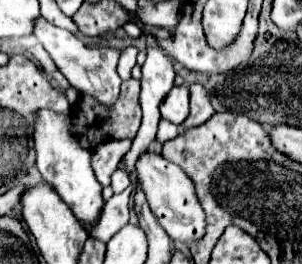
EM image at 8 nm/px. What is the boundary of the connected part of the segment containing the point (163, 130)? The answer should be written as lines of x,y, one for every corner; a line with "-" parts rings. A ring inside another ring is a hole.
160,120
160,126
158,126
158,142
166,142
166,140
172,140
178,136
178,126
174,126
172,122
168,120

